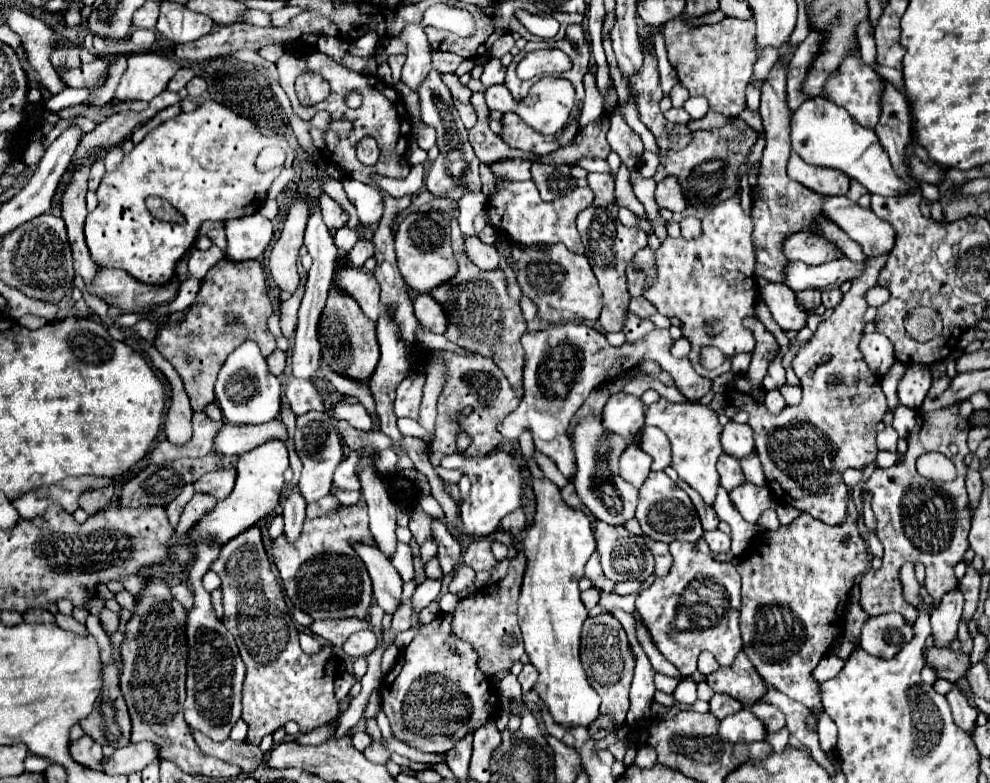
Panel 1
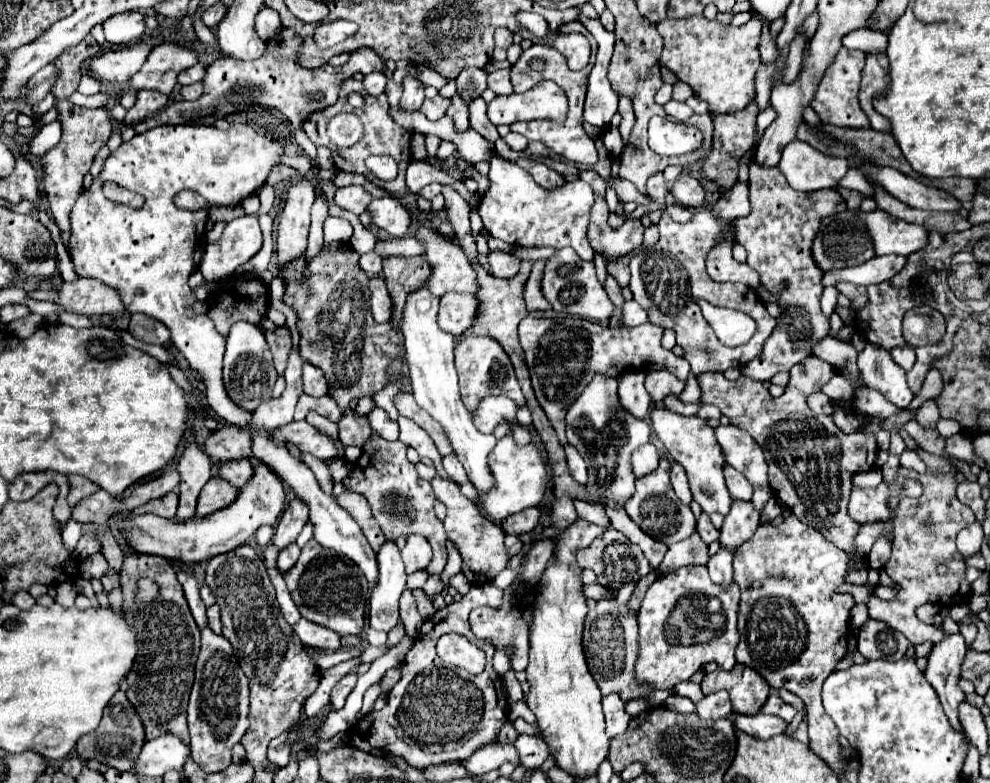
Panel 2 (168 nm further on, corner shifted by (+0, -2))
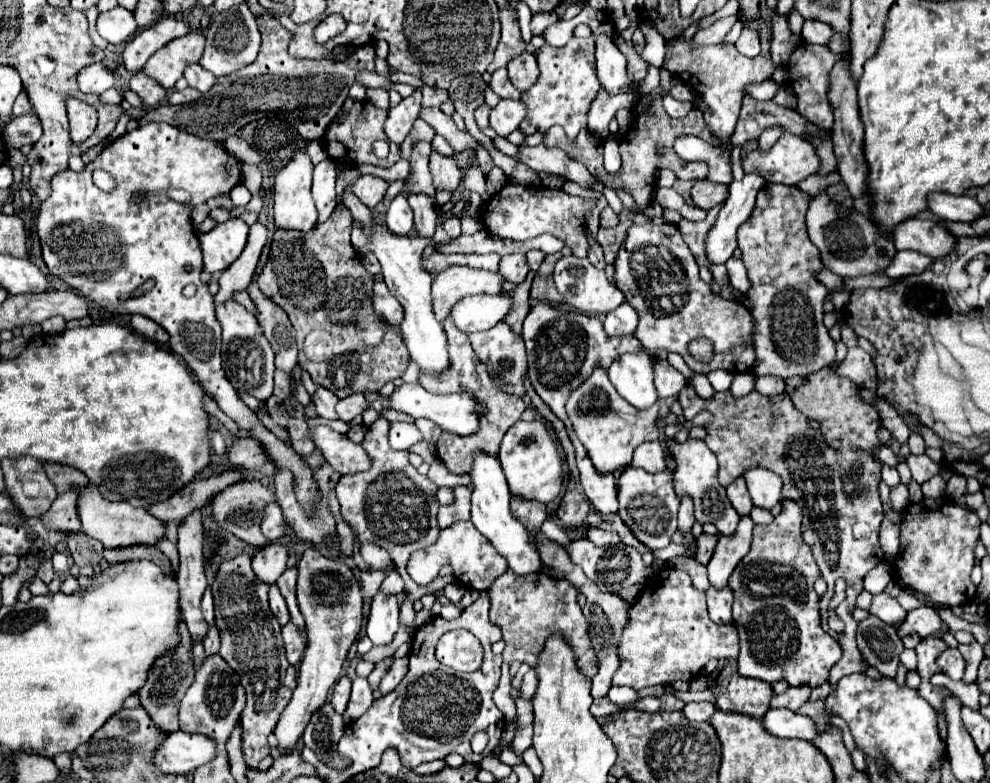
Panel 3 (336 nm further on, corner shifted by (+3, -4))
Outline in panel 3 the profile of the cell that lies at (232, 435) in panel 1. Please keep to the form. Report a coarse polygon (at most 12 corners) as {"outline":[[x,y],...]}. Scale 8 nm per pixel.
{"outline":[[329,426],[309,430],[315,448],[339,474],[369,468],[359,444]]}

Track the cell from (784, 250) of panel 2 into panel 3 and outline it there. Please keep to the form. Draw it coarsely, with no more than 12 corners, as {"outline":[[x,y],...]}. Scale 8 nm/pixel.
{"outline":[[767,184],[739,226],[757,376],[835,362],[811,196]]}

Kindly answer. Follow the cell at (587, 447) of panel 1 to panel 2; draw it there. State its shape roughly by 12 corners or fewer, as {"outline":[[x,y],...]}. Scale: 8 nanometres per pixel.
{"outline":[[596,374],[566,414],[594,502],[622,508],[652,436]]}

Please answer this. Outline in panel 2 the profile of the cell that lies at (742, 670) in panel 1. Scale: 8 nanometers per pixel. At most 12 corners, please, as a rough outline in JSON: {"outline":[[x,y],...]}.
{"outline":[[744,664],[718,668],[702,692],[730,694],[734,714],[758,714],[766,680]]}

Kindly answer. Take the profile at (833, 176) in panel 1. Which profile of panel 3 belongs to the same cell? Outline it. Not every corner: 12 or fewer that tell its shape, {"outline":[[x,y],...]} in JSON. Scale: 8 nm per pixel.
{"outline":[[783,134],[753,164],[767,182],[797,186],[821,168],[815,146]]}

